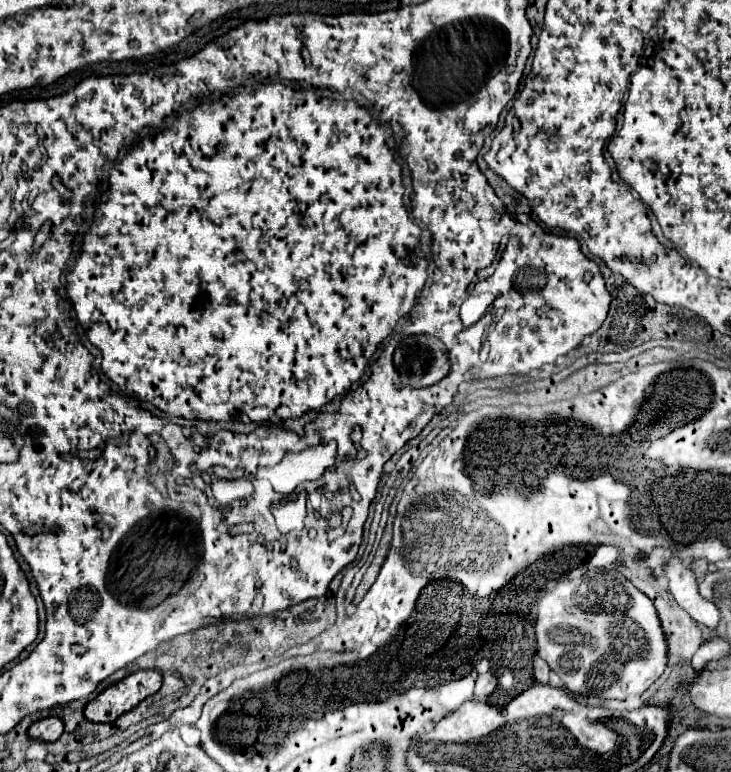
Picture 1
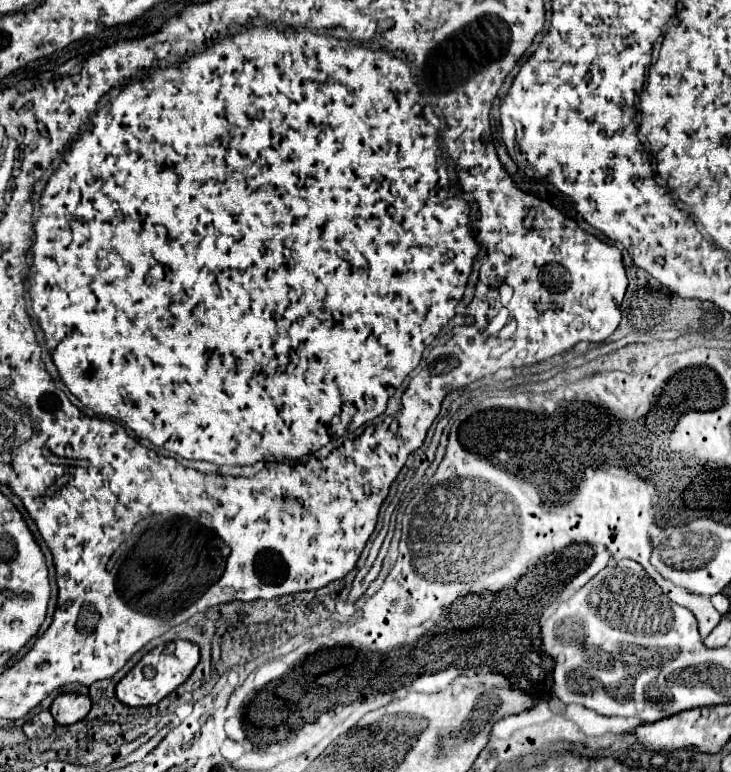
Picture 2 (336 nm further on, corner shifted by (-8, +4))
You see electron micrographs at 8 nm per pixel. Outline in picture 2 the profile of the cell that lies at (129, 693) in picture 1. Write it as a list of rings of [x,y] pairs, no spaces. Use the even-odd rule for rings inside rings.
[[[176,641],[176,657],[168,657],[162,655],[160,649],[152,649],[150,653],[146,653],[132,669],[130,673],[120,679],[120,683],[116,685],[116,697],[128,705],[128,707],[144,707],[144,705],[154,705],[158,701],[162,701],[166,695],[170,695],[178,685],[182,685],[190,673],[194,671],[196,663],[200,661],[200,651],[194,643],[190,641]]]

